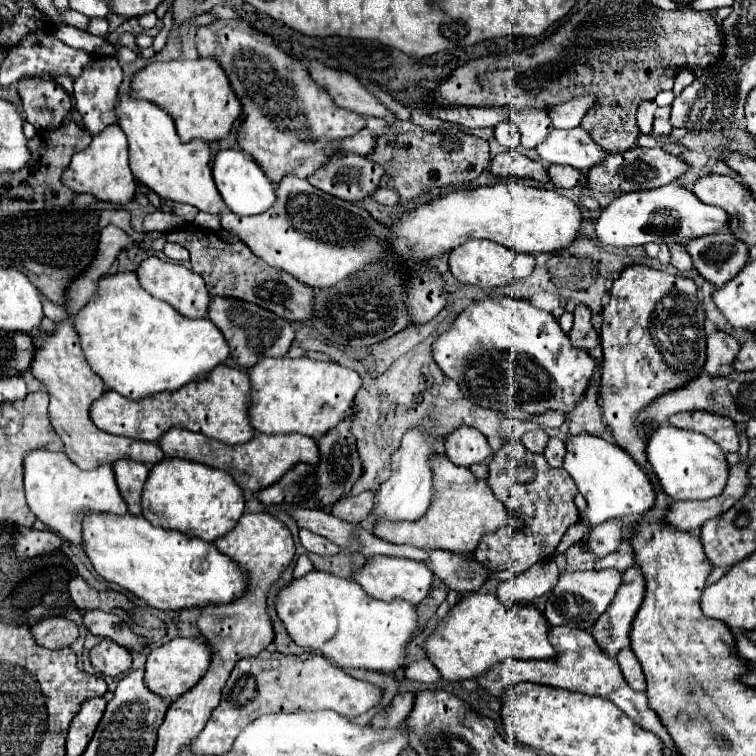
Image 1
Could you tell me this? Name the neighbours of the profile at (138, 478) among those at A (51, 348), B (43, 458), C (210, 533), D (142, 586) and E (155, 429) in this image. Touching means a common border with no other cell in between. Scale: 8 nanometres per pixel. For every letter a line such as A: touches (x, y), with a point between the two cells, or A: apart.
A: touches (132, 460)
B: touches (118, 489)
C: touches (142, 492)
D: touches (134, 515)
E: apart

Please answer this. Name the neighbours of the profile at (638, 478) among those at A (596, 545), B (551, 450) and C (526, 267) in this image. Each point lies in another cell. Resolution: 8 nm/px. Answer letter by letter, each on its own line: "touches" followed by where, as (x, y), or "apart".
A: touches (603, 522)
B: touches (564, 453)
C: apart

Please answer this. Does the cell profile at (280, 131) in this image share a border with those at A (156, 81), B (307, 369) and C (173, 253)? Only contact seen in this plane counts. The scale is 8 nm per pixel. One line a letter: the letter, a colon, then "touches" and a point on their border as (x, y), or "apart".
A: touches (228, 80)
B: apart
C: apart

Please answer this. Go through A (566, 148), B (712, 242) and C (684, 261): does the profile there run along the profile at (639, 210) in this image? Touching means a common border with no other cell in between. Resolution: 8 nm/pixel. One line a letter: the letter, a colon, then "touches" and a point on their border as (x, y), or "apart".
A: apart
B: touches (707, 235)
C: touches (677, 243)

